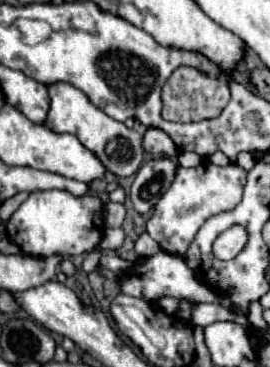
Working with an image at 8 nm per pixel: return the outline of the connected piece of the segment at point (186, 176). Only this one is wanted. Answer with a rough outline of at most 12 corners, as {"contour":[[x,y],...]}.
{"contour":[[240,165],[178,167],[148,219],[162,251],[184,255],[200,225],[234,209]]}

